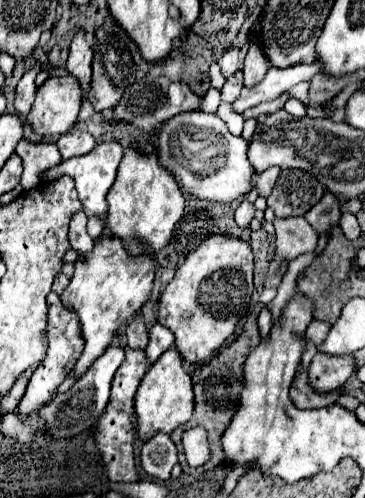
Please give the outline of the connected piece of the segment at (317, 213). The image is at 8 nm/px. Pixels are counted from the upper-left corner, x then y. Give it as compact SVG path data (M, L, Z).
M326 192L320 198L320 202L316 204L316 208L312 208L304 218L316 228L318 234L322 234L324 230L334 228L340 222L340 216L342 216L340 214L340 200L334 194Z

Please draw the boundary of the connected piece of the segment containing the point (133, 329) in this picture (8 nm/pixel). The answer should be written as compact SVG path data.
M140 314L128 324L126 338L128 338L128 346L134 346L134 348L144 348L148 344L148 330L146 330L144 318Z

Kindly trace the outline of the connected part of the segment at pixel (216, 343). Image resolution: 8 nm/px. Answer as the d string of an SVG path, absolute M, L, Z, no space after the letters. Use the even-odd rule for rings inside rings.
M212 234L186 256L158 302L158 322L176 336L174 346L182 360L198 364L212 356L224 340L232 336L240 318L248 312L254 292L252 272L254 256L250 246L244 240L224 234Z

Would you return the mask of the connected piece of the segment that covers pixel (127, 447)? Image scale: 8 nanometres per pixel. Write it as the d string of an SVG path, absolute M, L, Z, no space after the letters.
M124 348L126 352L126 360L124 364L120 364L120 368L116 370L116 376L112 380L112 396L110 402L106 406L106 412L100 416L98 420L98 428L96 428L96 442L98 442L98 450L102 454L102 462L108 468L108 476L112 482L136 482L138 474L136 474L136 462L134 462L134 430L132 430L132 418L134 418L134 394L136 388L142 380L142 376L148 370L146 364L146 354L144 350L132 350L132 348Z

